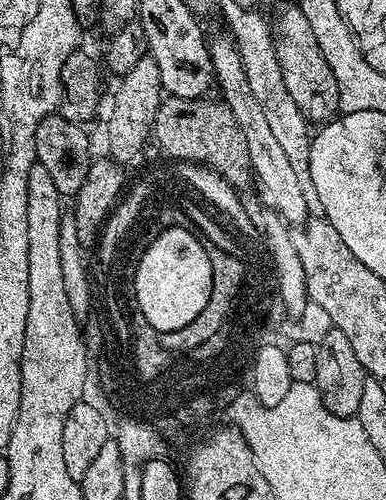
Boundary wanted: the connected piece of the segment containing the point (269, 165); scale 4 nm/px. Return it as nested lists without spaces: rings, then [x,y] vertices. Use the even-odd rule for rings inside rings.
[[[225,32],[215,35],[214,38],[212,35],[208,43],[216,89],[221,89],[220,97],[231,108],[247,140],[247,152],[256,181],[259,186],[261,182],[262,188],[265,189],[265,194],[273,205],[270,207],[280,214],[290,227],[302,227],[311,218],[307,200],[303,197],[303,188],[299,185],[295,168],[291,168],[287,156],[283,153],[283,147],[275,141],[275,136],[271,132],[263,107],[259,105],[259,100],[255,97],[255,92],[251,92],[251,83],[247,81],[247,72],[243,72],[243,60],[239,60],[236,44]]]

